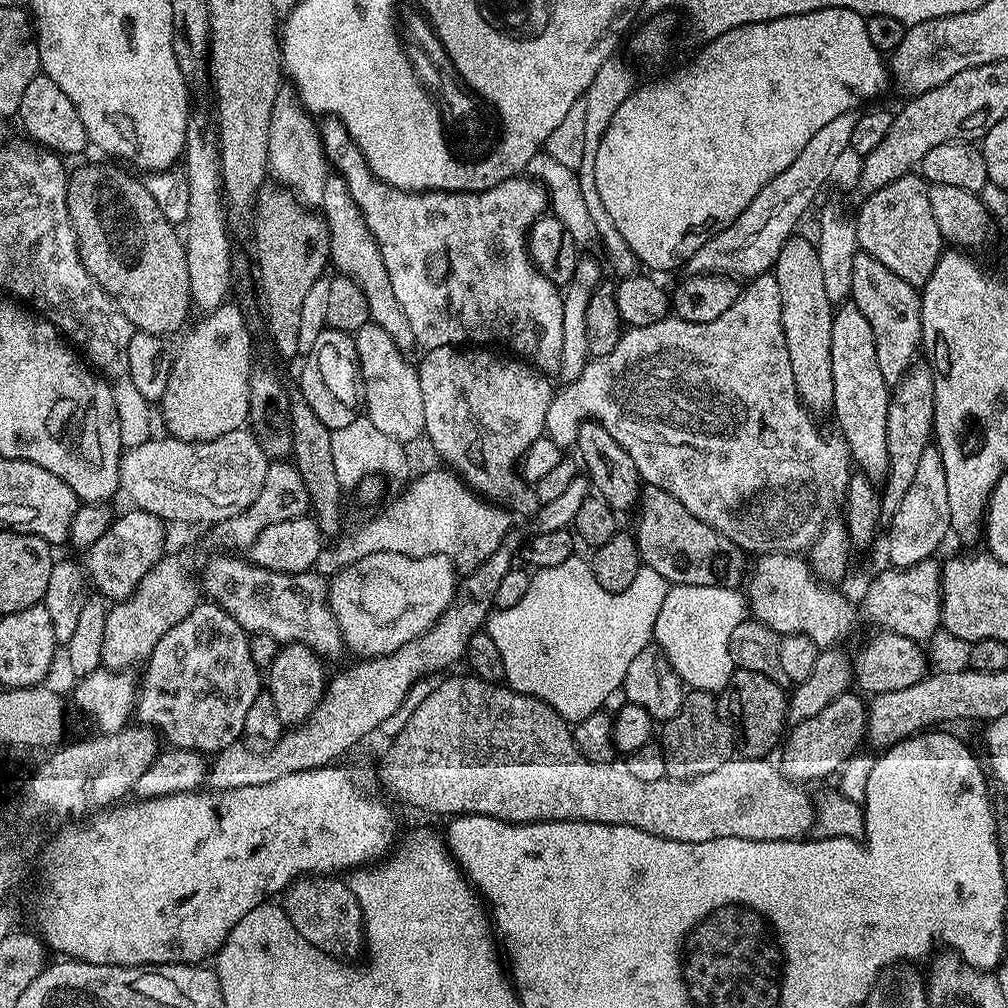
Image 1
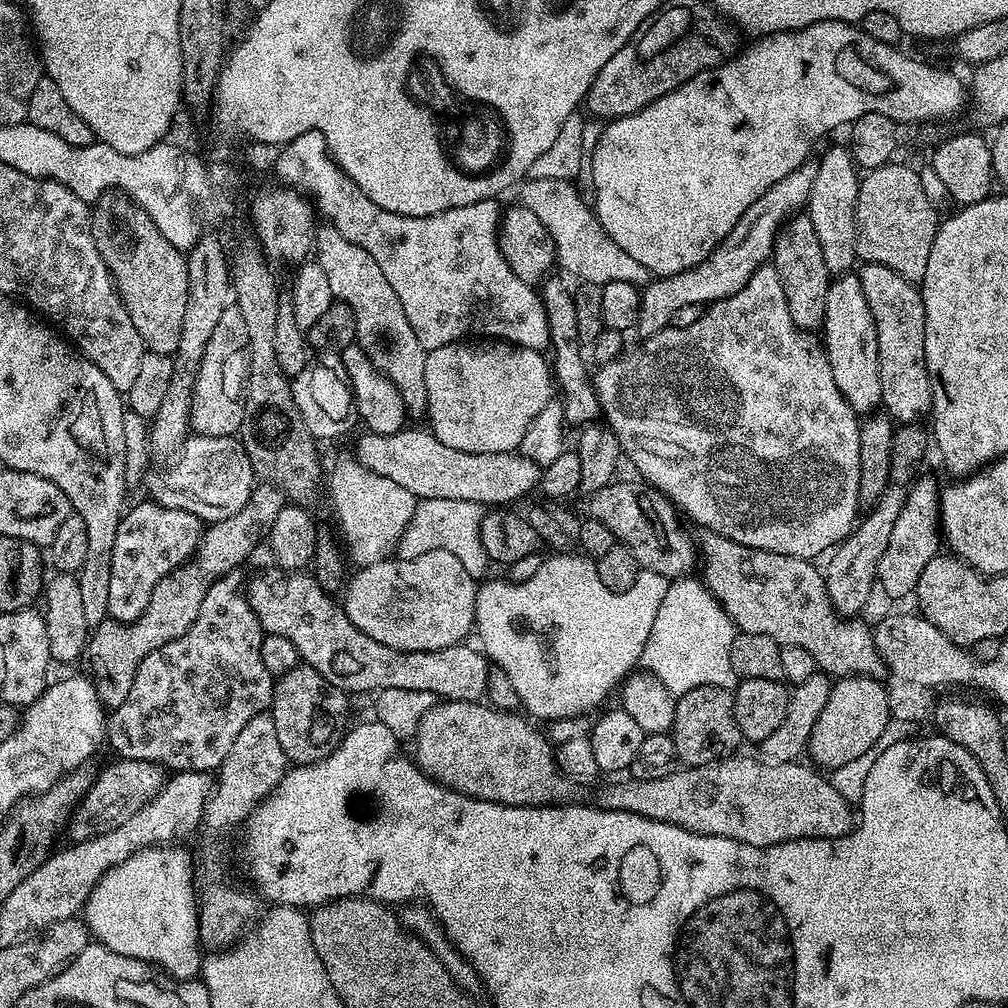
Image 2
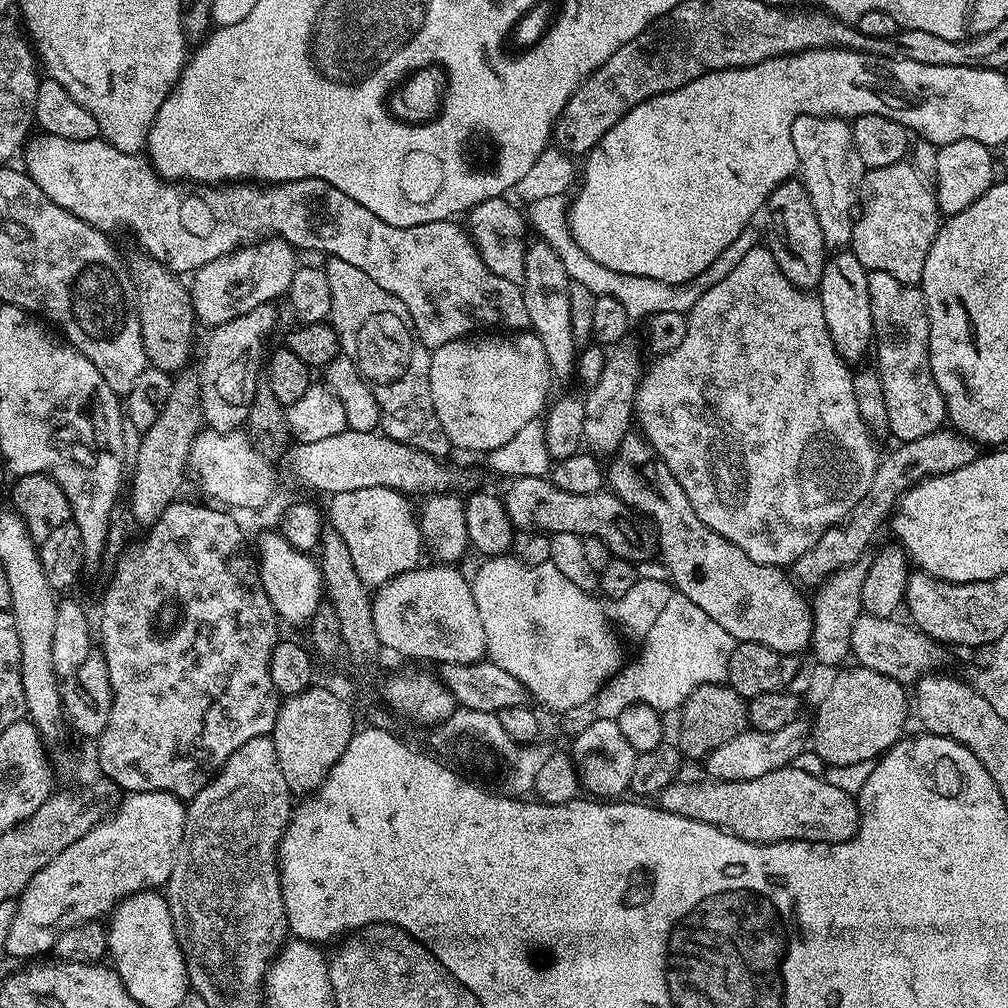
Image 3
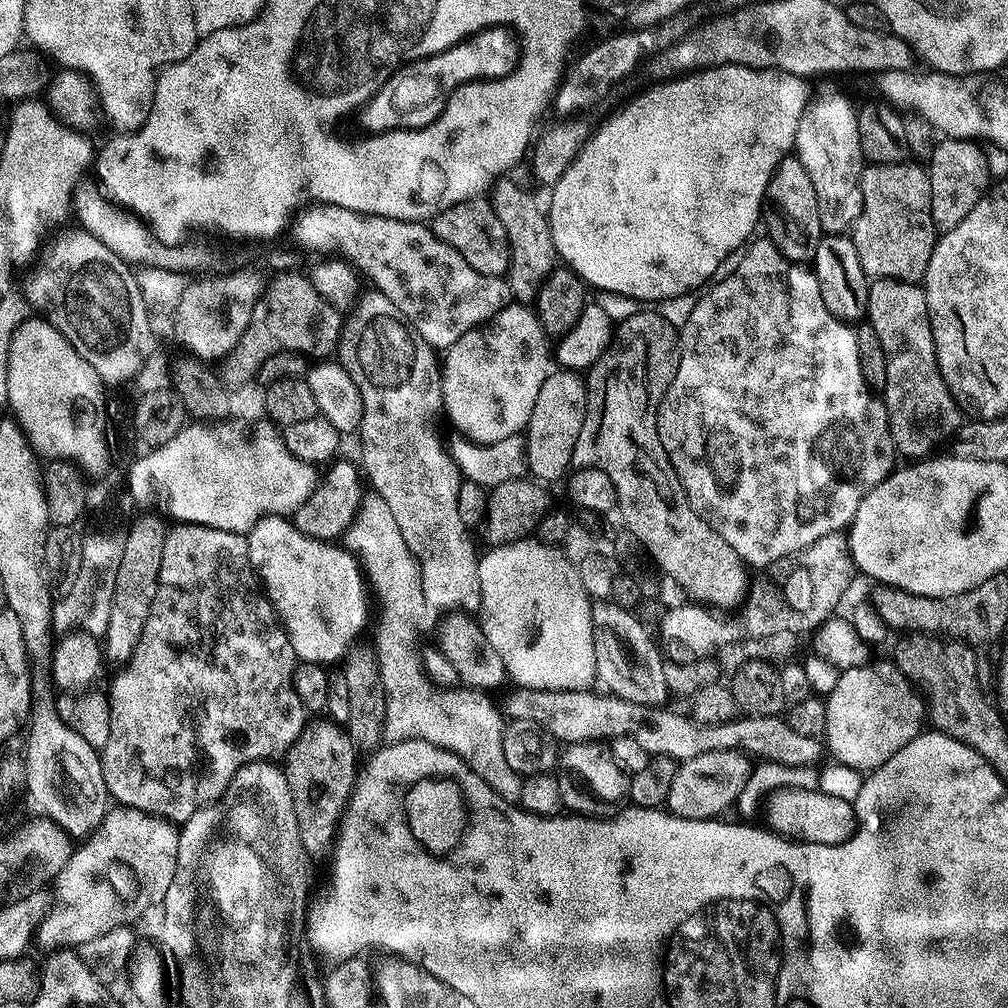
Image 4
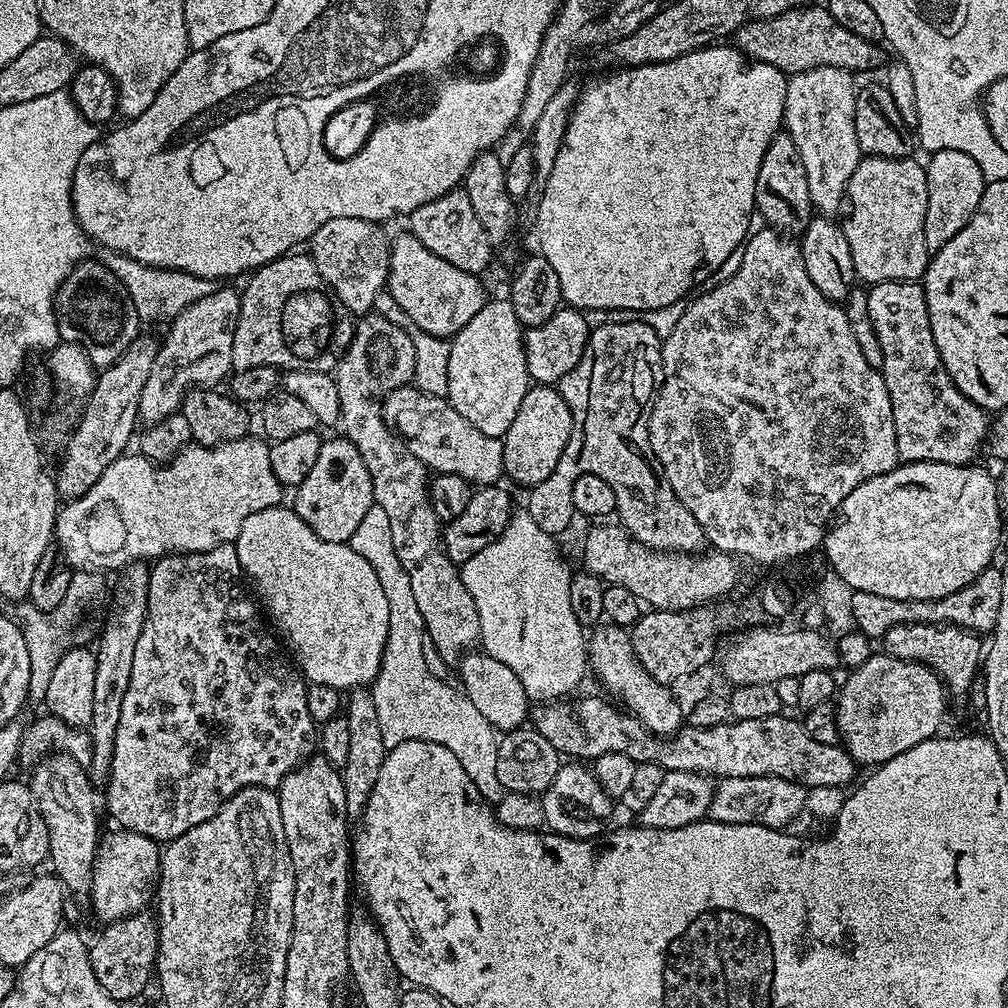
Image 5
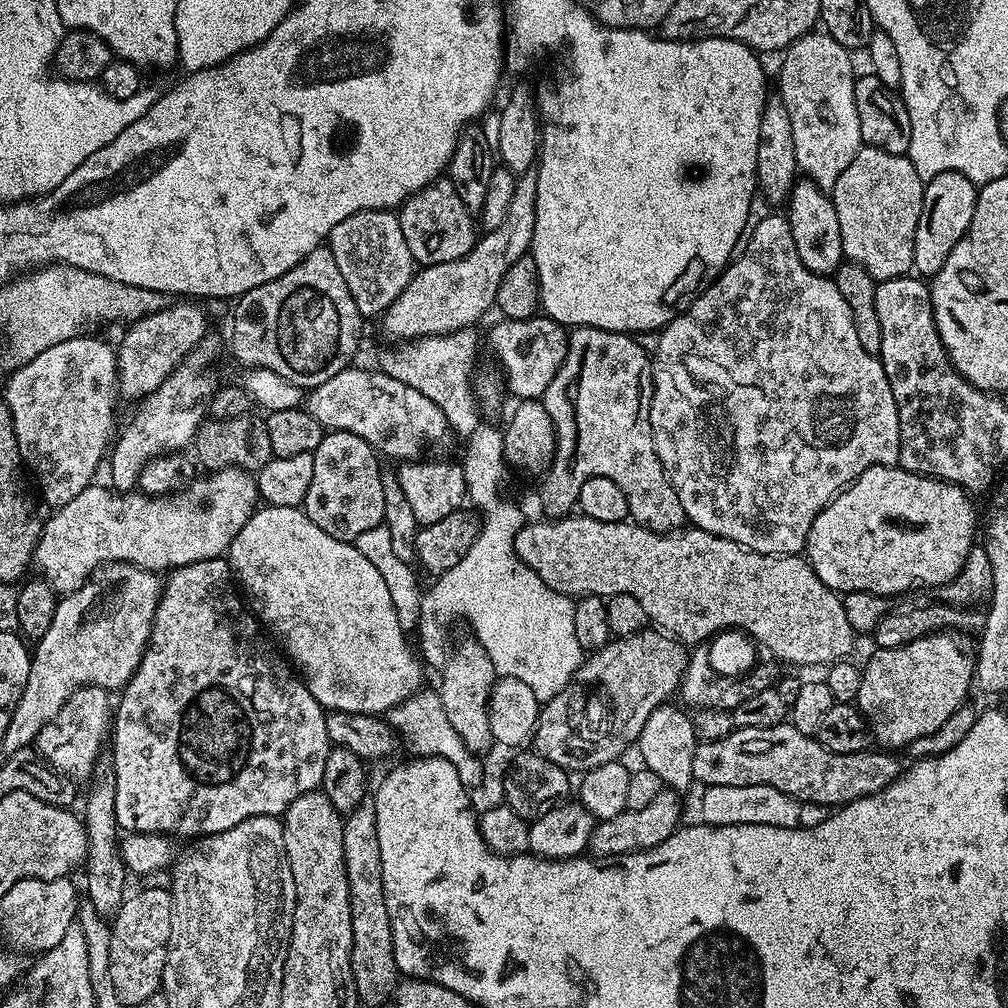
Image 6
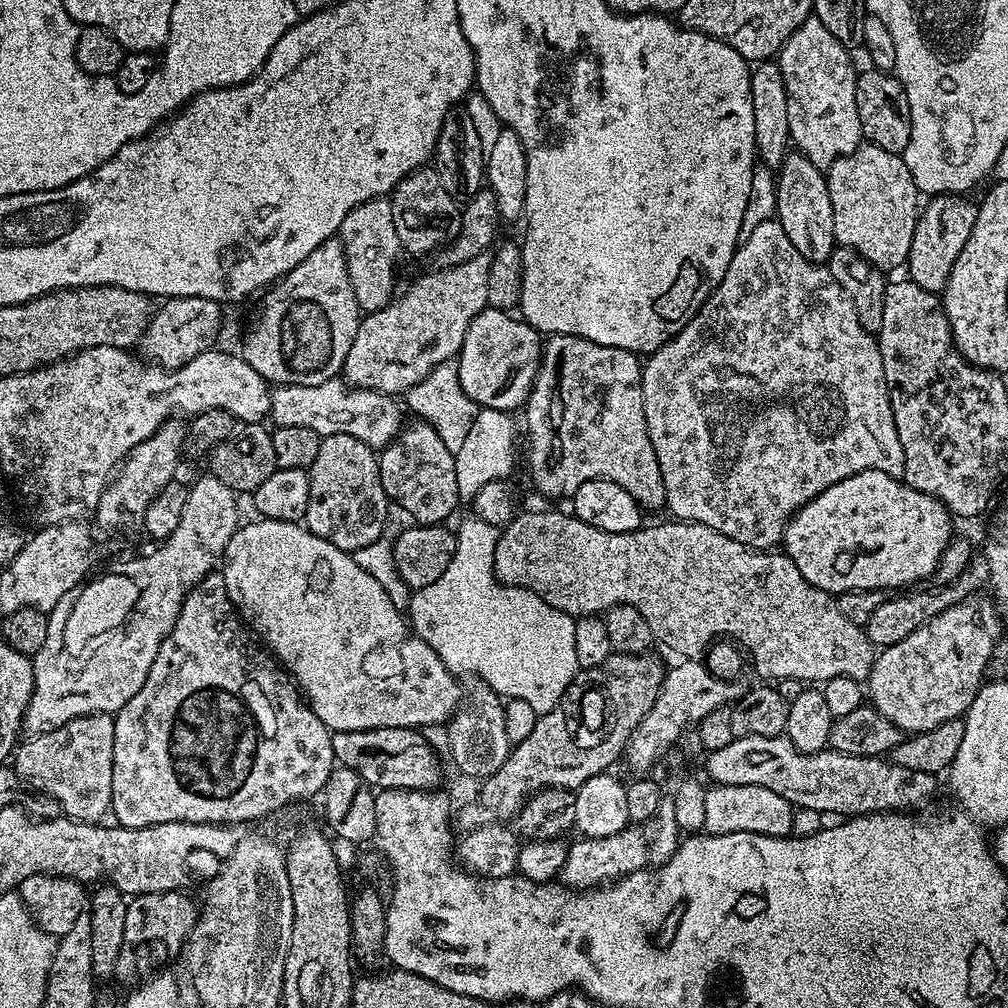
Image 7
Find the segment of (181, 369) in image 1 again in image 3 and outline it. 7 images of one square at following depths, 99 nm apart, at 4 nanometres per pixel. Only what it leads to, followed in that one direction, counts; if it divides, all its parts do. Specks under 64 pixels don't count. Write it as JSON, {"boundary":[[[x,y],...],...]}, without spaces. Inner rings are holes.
{"boundary":[[[272,304],[254,306],[254,310],[242,312],[230,322],[220,324],[207,334],[208,345],[204,348],[204,368],[199,369],[200,393],[202,394],[202,414],[204,423],[214,432],[234,432],[243,429],[248,423],[248,411],[252,405],[252,395],[258,387],[256,371],[261,371],[265,359],[264,336],[268,336],[276,328],[276,312]]]}

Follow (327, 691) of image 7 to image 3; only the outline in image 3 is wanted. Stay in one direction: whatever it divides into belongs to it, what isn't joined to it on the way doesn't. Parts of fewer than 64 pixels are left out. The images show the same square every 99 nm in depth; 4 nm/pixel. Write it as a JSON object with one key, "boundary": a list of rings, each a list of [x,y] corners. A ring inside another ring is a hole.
{"boundary":[[[272,530],[260,540],[258,567],[262,586],[281,621],[289,620],[292,624],[300,624],[303,620],[308,622],[315,617],[325,599],[326,591],[319,563],[309,553],[290,546],[290,542],[286,542],[279,531]]]}

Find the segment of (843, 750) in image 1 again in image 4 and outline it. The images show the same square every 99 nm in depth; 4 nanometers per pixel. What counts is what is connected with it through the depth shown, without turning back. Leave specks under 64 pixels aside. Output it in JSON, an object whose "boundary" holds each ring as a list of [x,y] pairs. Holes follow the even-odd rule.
{"boundary":[[[869,662],[857,668],[843,669],[834,690],[827,694],[824,705],[826,726],[822,740],[827,755],[829,752],[828,756],[833,761],[856,768],[863,774],[894,758],[906,742],[920,735],[926,720],[926,704],[921,693],[892,662]]]}

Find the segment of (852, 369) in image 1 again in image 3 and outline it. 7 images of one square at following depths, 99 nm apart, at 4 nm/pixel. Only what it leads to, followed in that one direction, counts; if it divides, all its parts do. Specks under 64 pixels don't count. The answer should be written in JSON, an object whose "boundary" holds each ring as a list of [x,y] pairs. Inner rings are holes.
{"boundary":[[[836,250],[825,259],[822,282],[818,289],[818,299],[822,314],[826,314],[826,326],[838,354],[849,362],[869,355],[874,344],[872,319],[870,318],[870,290],[868,289],[868,269],[858,262],[851,250]]]}

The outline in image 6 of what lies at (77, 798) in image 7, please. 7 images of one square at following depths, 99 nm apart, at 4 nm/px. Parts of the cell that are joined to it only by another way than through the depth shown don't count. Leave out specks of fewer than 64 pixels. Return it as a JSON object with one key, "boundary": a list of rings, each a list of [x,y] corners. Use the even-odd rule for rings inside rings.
{"boundary":[[[80,688],[58,710],[58,714],[36,735],[34,747],[44,763],[69,781],[87,781],[94,770],[94,762],[102,755],[100,748],[110,732],[109,693],[102,688]]]}

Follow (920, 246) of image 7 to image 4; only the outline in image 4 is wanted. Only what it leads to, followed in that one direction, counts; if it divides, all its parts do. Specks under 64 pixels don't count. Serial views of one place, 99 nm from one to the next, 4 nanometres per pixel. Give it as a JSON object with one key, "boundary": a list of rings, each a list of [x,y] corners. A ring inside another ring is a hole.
{"boundary":[[[944,138],[932,151],[932,159],[927,161],[926,171],[930,182],[930,210],[941,233],[948,232],[978,203],[990,187],[988,158],[985,149],[970,140]]]}

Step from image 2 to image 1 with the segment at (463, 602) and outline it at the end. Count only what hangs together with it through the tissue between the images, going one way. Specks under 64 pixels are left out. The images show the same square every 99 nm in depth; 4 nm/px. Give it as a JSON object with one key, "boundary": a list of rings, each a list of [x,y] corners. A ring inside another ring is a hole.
{"boundary":[[[374,553],[339,569],[331,577],[328,604],[340,627],[345,649],[357,652],[357,657],[371,658],[398,650],[398,646],[404,646],[406,642],[422,635],[426,629],[437,623],[442,613],[452,605],[457,587],[458,569],[446,556],[410,558],[406,554]]]}

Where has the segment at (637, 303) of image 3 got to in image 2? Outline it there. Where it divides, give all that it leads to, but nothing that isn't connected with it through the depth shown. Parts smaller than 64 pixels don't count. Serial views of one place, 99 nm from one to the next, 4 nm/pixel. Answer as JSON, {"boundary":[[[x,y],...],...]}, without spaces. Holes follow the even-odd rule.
{"boundary":[[[525,179],[518,188],[519,203],[537,215],[555,242],[557,263],[579,281],[601,286],[611,281],[626,281],[637,286],[647,285],[652,278],[640,262],[630,257],[598,222],[589,201],[582,198],[575,185],[562,179]]]}

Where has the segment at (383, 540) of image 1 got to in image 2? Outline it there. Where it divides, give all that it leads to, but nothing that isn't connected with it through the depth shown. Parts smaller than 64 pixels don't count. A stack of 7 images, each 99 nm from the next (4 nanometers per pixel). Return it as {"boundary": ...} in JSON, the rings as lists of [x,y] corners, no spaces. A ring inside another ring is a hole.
{"boundary":[[[426,499],[417,503],[414,514],[407,524],[407,530],[396,547],[399,559],[421,557],[431,550],[446,550],[454,554],[465,567],[466,572],[475,579],[481,579],[490,568],[490,561],[482,546],[481,522],[486,515],[485,505],[476,502],[467,502],[461,499]]]}

